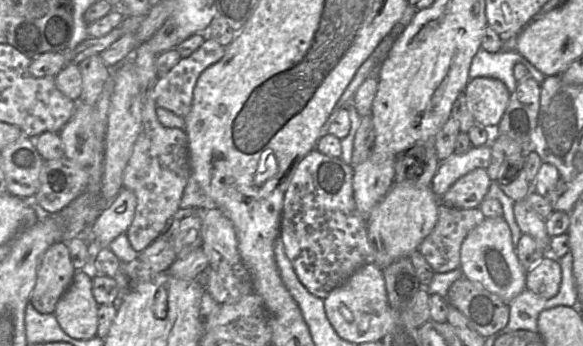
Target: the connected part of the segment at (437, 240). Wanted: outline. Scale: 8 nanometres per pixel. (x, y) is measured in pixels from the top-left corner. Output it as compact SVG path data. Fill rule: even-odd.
M440 203L436 225L418 247L435 273L460 268L461 244L485 216L479 207L459 209Z

